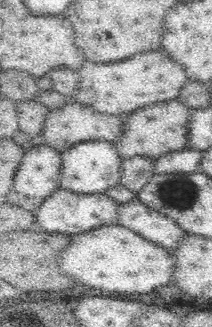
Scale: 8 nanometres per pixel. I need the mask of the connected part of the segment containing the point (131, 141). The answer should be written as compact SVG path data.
M179 100L159 102L146 105L137 111L123 116L123 127L120 136L114 141L122 159L131 157L156 158L170 151L188 148L189 106Z

